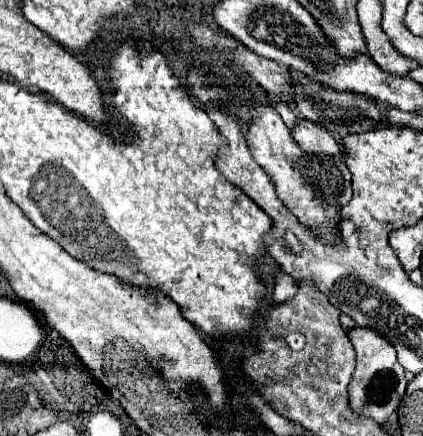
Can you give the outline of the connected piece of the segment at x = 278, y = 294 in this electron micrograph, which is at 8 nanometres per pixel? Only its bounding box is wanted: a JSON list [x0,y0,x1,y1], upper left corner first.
[269,272,297,302]

